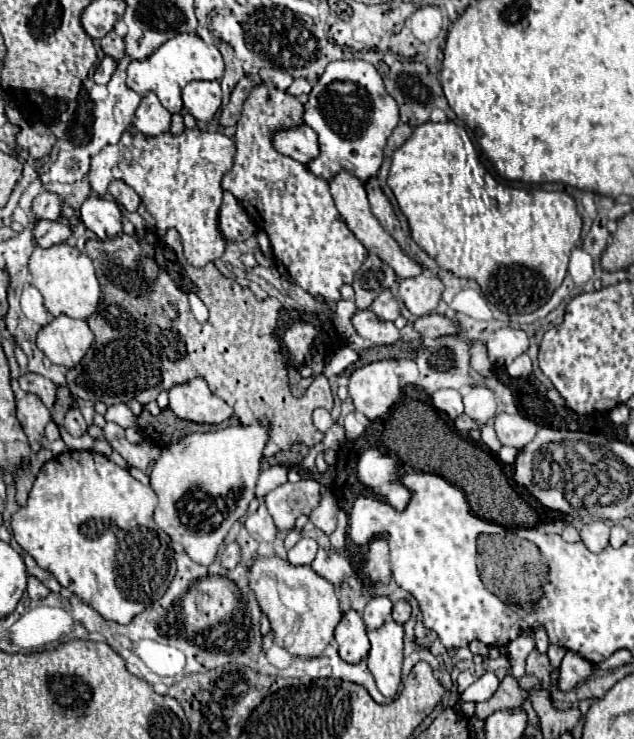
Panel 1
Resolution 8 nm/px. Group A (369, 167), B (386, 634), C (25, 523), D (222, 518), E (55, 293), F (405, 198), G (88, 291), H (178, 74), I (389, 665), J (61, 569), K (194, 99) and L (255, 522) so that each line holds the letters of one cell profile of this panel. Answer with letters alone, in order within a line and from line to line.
A
B I
C J
D
E G
F
H
K
L

